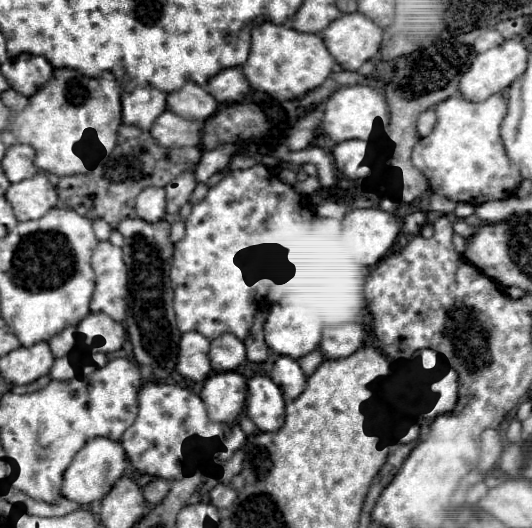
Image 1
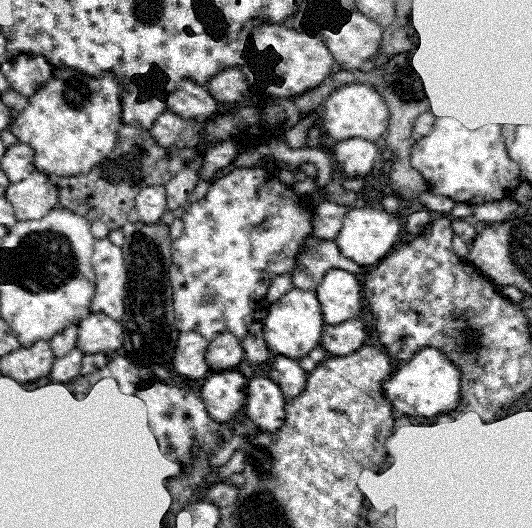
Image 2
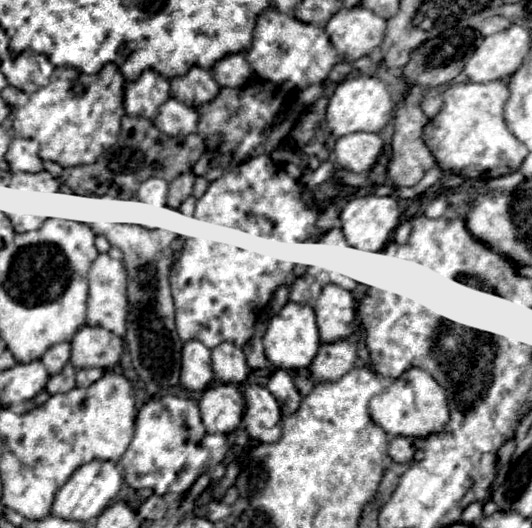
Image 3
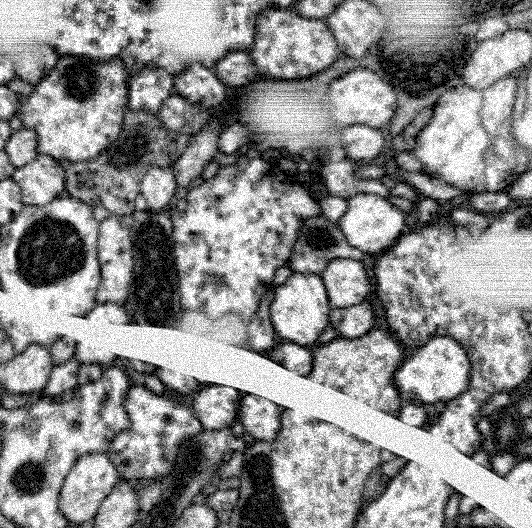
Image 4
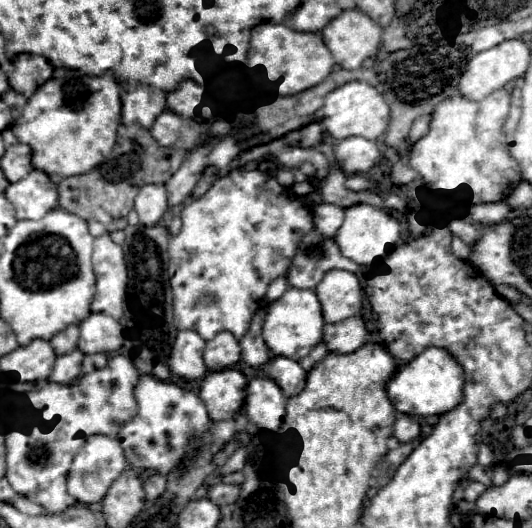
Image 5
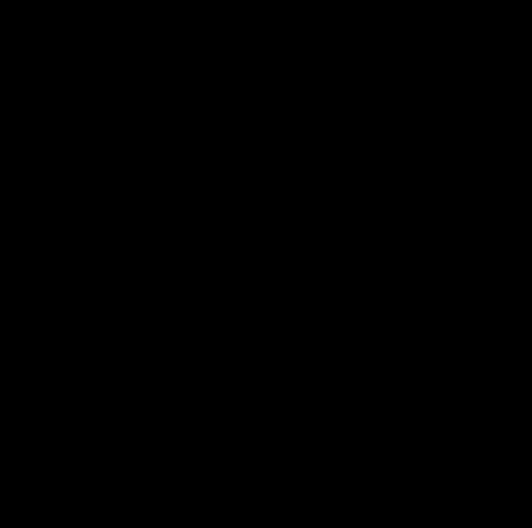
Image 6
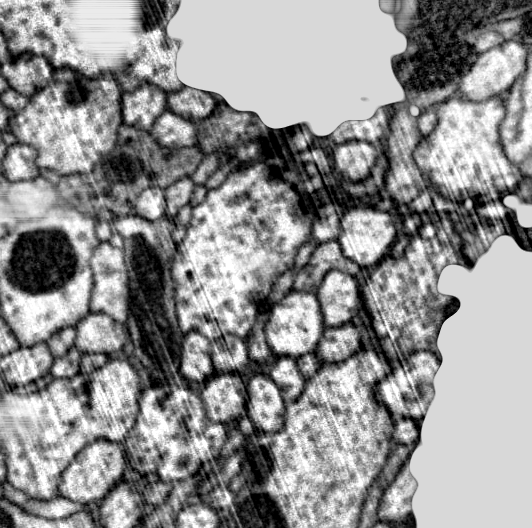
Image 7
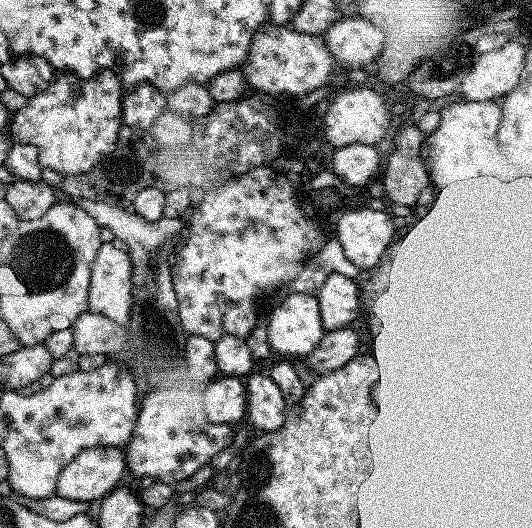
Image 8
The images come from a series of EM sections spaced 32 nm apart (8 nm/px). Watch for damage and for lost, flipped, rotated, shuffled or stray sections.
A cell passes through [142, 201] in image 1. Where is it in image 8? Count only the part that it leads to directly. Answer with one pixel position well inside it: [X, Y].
[150, 203]

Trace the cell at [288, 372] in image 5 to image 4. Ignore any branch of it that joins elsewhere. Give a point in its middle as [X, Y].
[298, 361]

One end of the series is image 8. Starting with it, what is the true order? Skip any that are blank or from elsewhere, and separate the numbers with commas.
8, 3, 7, 1, 2, 5, 4

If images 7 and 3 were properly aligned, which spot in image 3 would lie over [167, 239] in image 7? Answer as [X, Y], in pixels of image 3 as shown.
[165, 247]

